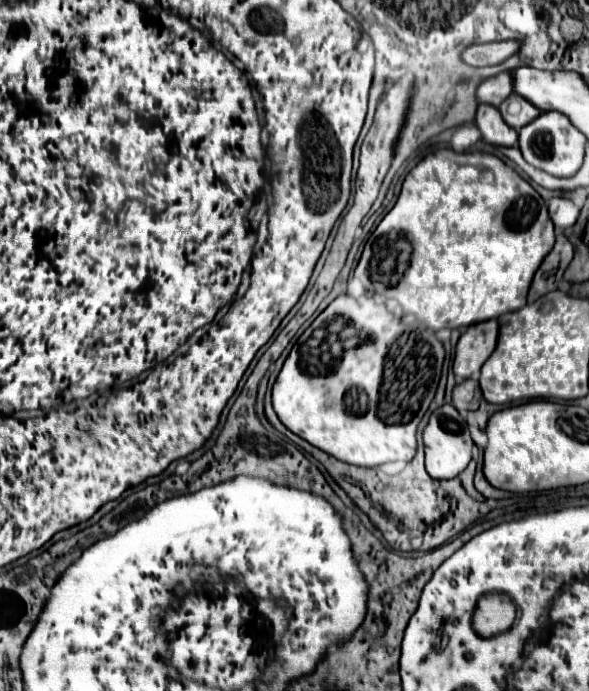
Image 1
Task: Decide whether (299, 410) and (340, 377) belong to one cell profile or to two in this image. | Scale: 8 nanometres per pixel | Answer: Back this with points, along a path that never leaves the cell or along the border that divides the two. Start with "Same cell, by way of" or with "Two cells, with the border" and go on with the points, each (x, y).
Same cell, by way of (318, 393)

